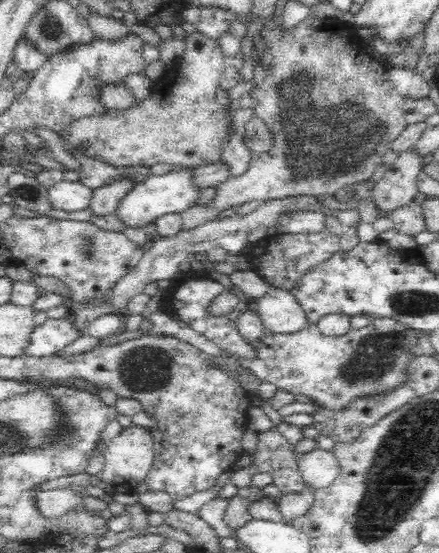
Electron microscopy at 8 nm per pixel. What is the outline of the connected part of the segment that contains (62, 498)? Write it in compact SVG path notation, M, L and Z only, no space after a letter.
M68 487L44 490L37 495L36 503L47 517L55 517L70 514L74 508L84 506L84 494L78 494Z

